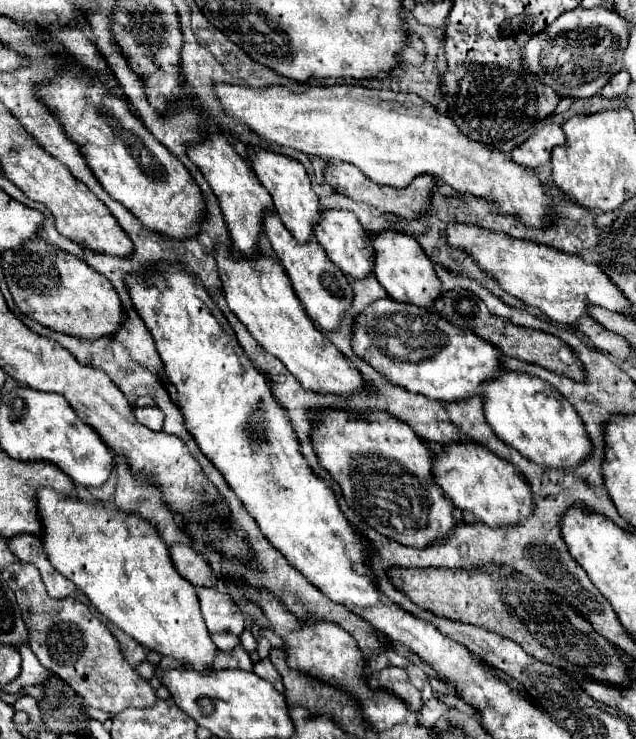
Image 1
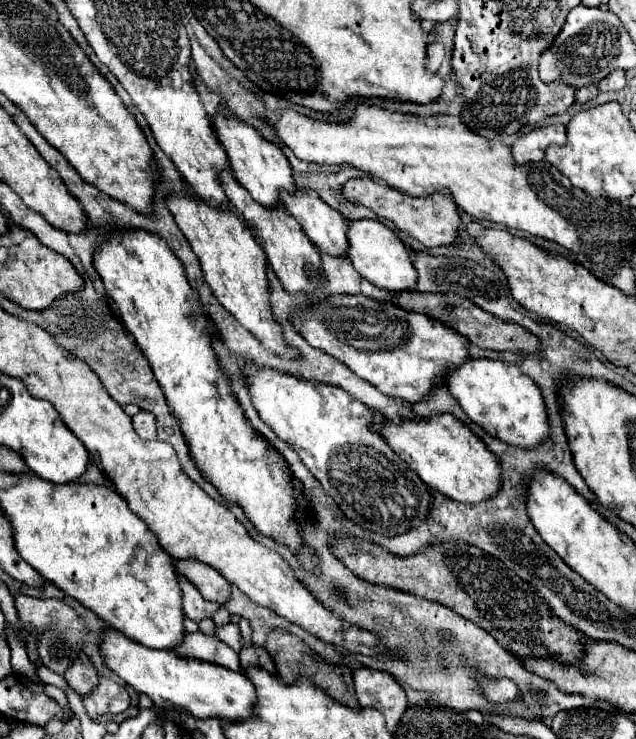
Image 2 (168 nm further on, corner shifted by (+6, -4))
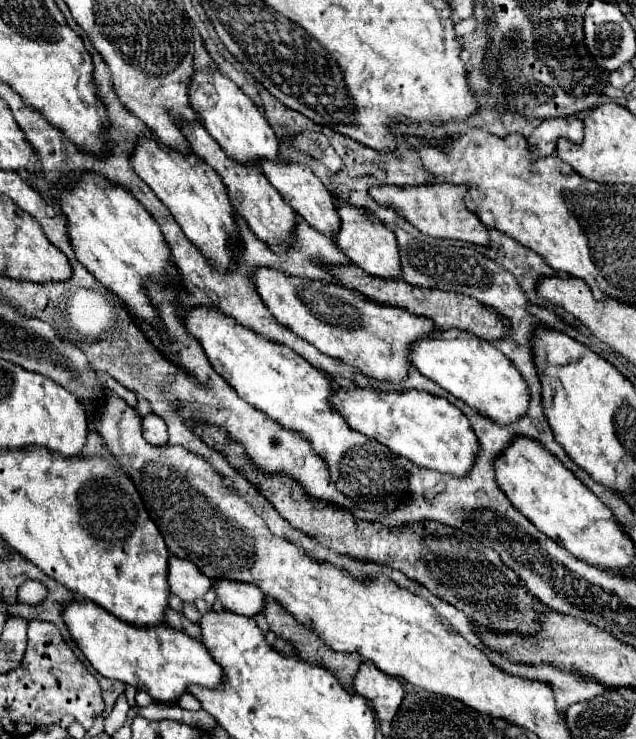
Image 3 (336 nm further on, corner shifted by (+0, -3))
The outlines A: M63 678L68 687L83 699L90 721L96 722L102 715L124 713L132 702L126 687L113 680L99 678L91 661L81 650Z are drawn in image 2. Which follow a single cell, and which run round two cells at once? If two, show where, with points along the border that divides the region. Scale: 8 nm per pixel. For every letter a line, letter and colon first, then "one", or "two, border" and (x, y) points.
A: two, border (99, 678), (92, 691), (82, 698)

